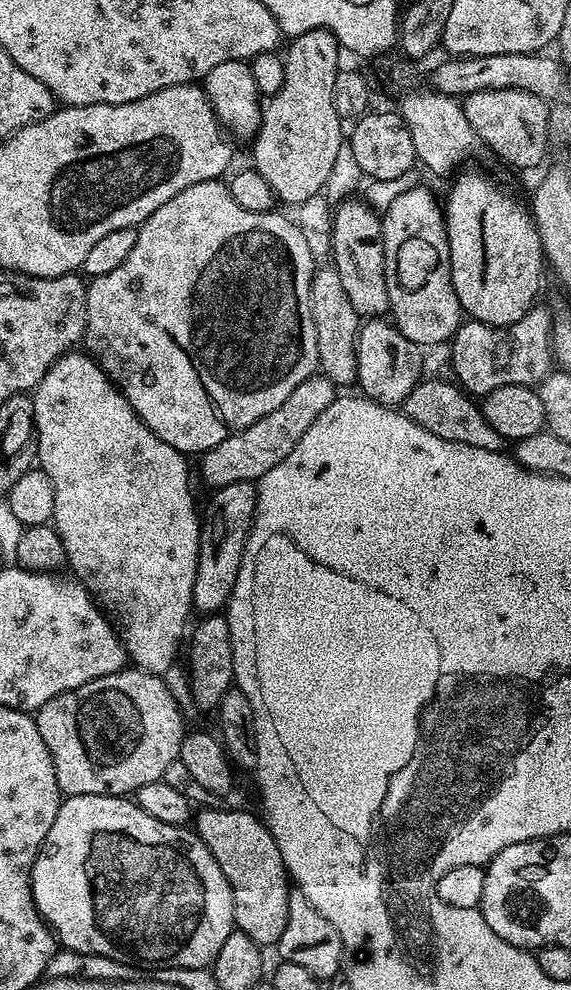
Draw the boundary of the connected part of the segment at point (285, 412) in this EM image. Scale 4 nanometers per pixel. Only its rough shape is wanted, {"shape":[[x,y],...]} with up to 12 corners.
{"shape":[[306,378],[278,410],[199,457],[218,489],[259,482],[338,388]]}

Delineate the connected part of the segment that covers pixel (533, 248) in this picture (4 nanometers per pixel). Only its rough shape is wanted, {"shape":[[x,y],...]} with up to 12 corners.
{"shape":[[461,171],[443,201],[461,309],[501,328],[537,303],[536,222]]}

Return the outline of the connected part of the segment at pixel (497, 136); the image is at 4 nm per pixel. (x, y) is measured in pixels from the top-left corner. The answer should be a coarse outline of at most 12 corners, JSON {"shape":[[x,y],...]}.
{"shape":[[517,88],[463,97],[477,141],[516,168],[550,147],[549,101]]}

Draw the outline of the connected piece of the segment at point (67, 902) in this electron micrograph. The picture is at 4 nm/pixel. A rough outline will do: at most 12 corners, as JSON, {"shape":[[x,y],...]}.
{"shape":[[70,796],[32,867],[60,948],[206,968],[222,866],[128,796]]}

